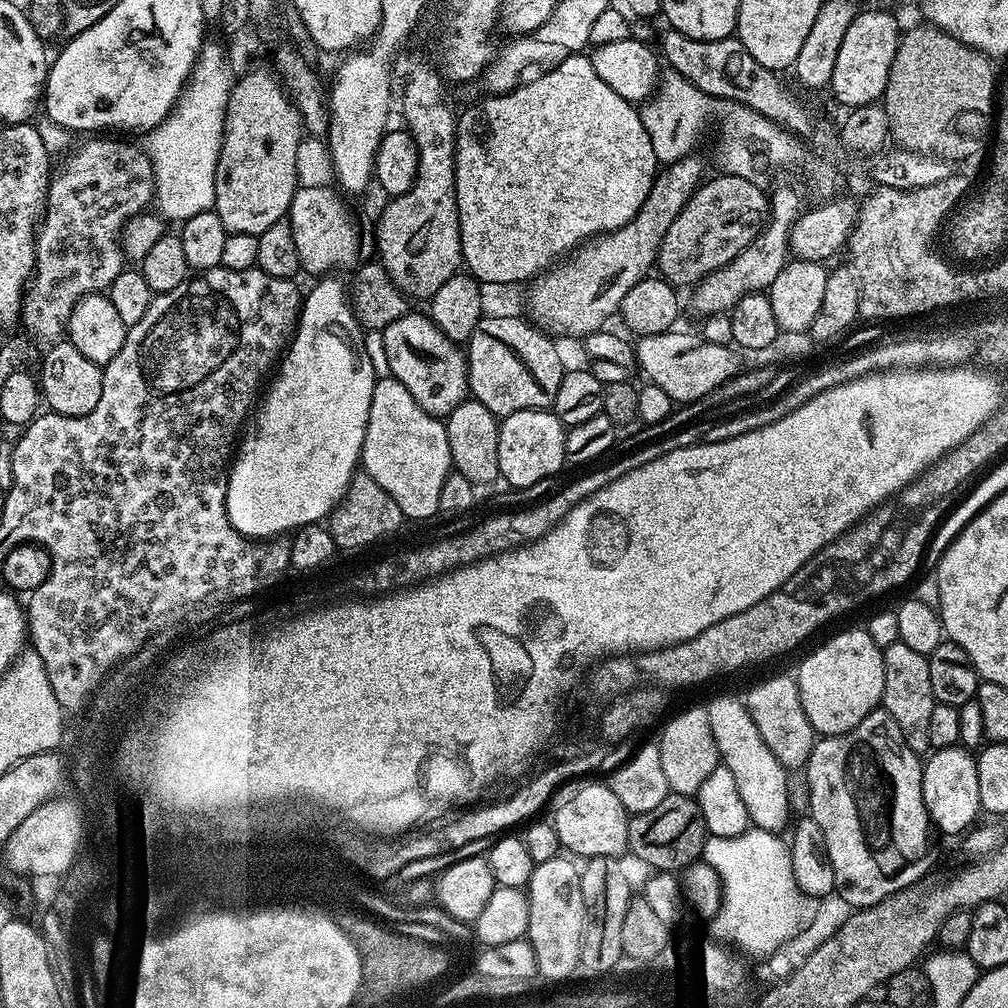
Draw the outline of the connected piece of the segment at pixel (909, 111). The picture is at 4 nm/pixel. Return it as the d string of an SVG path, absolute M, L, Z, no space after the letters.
M923 26L924 28L912 28L903 33L900 38L900 45L894 54L894 62L888 71L886 78L886 90L882 97L882 105L888 119L888 131L891 139L895 141L901 148L905 148L910 152L916 152L922 156L935 156L937 160L945 162L953 162L952 160L964 160L967 156L976 156L985 148L990 140L990 133L994 128L994 93L998 88L998 79L992 73L993 61L985 56L983 52L979 52L976 48L966 46L958 38L954 38L950 34L946 34L941 28L931 26Z

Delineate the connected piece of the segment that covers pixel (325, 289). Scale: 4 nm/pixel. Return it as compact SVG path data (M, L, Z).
M320 278L316 285L303 297L300 306L300 319L296 322L296 331L283 353L282 359L278 364L278 371L275 373L276 381L272 385L269 383L266 388L266 395L259 405L256 416L256 429L252 436L245 435L239 441L238 451L230 465L228 474L228 493L226 494L226 508L230 522L237 530L249 538L264 538L260 536L276 536L279 532L287 533L289 530L295 530L306 526L307 524L319 524L331 513L332 509L339 504L341 497L344 496L345 489L348 488L349 481L356 474L360 464L360 451L366 438L366 422L370 418L370 398L374 394L377 376L374 366L371 365L370 357L366 354L364 345L365 329L359 320L356 319L356 313L352 311L352 305L346 299L346 288L339 284L336 278Z

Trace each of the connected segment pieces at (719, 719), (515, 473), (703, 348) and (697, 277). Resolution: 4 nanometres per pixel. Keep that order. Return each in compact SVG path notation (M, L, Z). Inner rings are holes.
M716 696L712 701L707 701L706 707L710 718L710 730L714 730L714 742L720 751L722 767L734 774L738 794L742 794L742 802L746 802L749 821L764 831L783 833L783 828L789 827L789 769L784 768L782 762L778 762L774 754L770 754L770 746L762 742L762 734L758 734L758 726L754 726L754 718L748 712L747 703L743 699Z
M522 410L518 414L510 414L499 421L498 434L498 466L503 483L512 488L532 488L552 476L563 464L565 425L550 410Z
M669 330L662 334L650 334L639 337L635 341L636 364L645 372L651 383L662 386L666 394L670 394L673 402L681 405L702 398L715 387L722 386L726 381L741 371L737 353L726 344L711 344L699 335L691 336L688 332Z
M716 174L713 180L705 179L686 206L674 218L658 257L658 272L673 286L695 286L714 270L726 266L754 238L763 232L770 215L770 200L763 187L746 178Z

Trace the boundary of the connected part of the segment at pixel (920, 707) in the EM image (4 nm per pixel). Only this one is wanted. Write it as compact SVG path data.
M902 643L891 644L883 649L884 654L884 698L883 711L888 712L902 730L906 742L918 754L924 754L932 748L930 740L930 718L934 714L936 699L930 688L930 666L927 656L910 650Z

